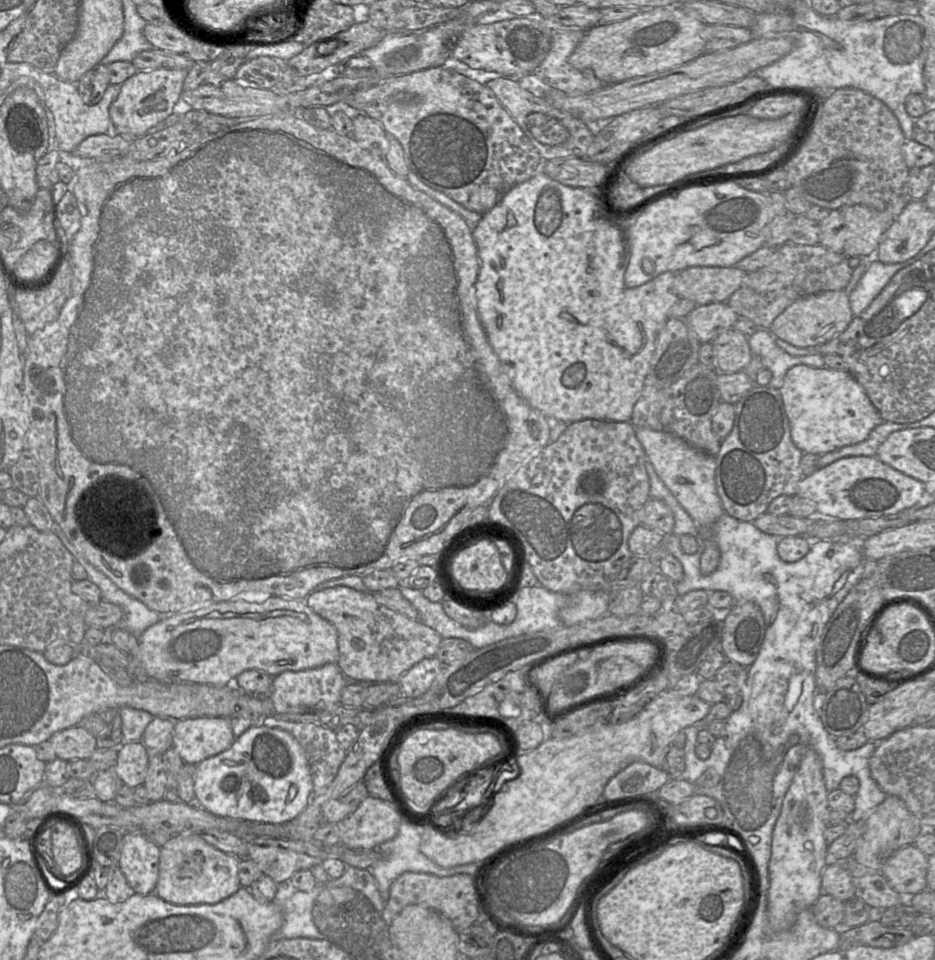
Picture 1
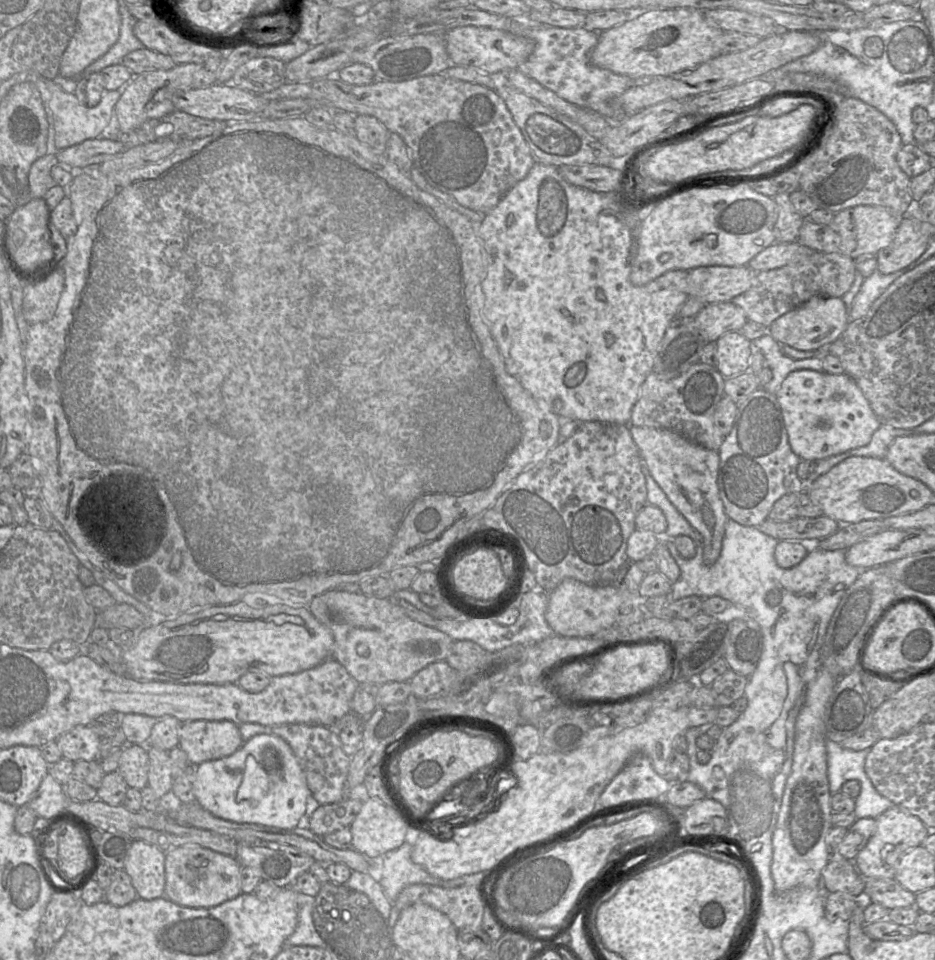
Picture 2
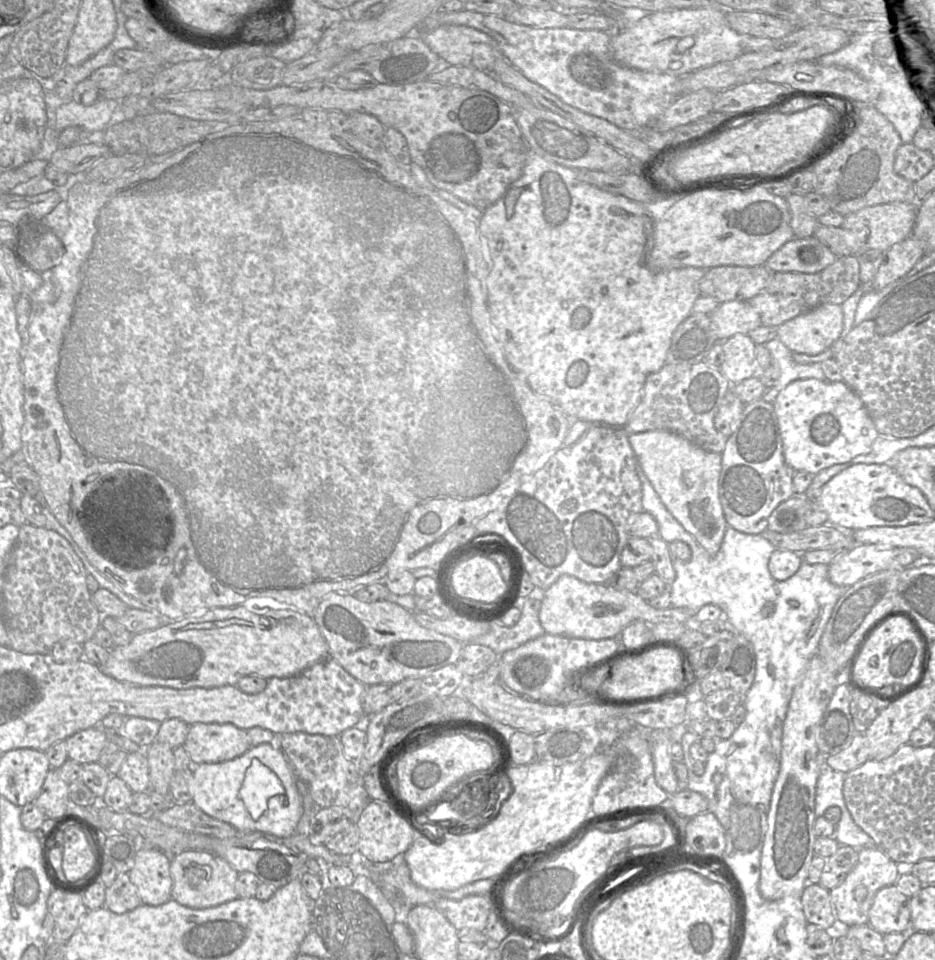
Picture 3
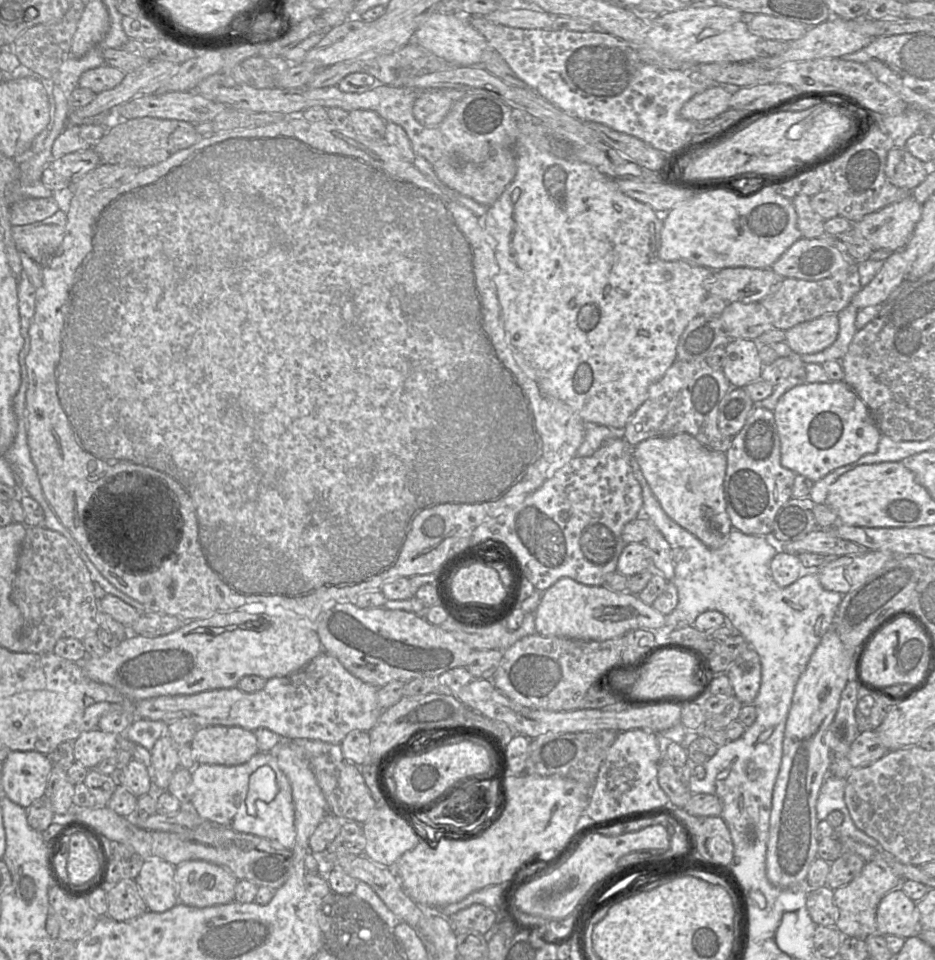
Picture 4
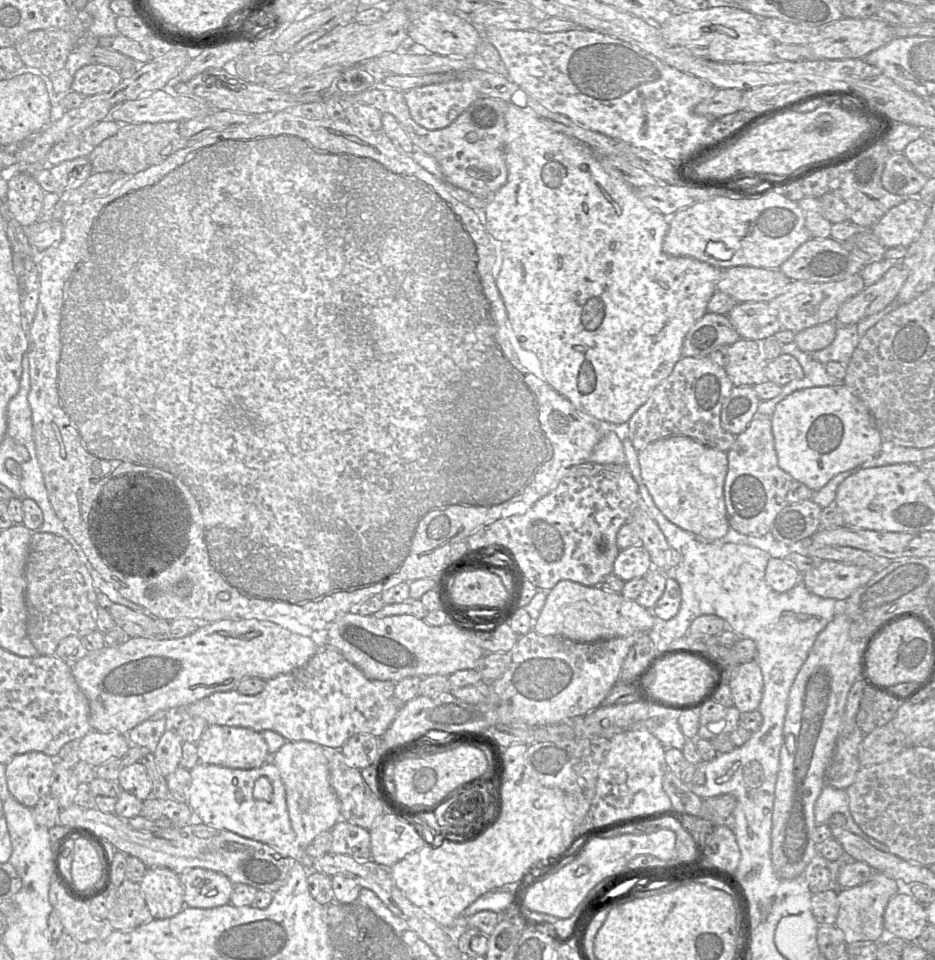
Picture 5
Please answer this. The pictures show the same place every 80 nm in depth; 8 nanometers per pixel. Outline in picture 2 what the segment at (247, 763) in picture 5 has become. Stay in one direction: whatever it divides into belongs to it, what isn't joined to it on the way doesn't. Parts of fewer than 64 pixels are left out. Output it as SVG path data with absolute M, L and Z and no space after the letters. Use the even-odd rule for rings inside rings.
M195 720L181 724L179 747L197 765L227 757L244 743L239 727L229 720Z

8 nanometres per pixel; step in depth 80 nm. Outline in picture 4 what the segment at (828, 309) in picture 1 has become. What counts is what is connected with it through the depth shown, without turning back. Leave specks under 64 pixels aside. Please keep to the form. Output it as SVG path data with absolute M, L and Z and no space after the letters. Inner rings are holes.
M829 313L786 330L785 342L794 352L810 355L832 345L838 333L838 314Z

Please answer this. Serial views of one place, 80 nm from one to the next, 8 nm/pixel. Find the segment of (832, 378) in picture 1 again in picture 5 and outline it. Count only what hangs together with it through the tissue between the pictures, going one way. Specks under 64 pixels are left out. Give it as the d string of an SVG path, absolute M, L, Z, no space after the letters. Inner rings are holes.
M844 383L797 390L783 399L771 415L779 467L812 491L820 490L835 475L862 465L880 453L883 438L861 400Z

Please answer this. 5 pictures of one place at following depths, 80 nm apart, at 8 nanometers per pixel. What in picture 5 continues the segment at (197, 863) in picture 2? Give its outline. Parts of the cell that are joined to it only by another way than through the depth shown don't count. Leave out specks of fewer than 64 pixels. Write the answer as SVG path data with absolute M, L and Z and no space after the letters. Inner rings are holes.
M200 867L179 875L184 888L185 906L214 908L229 903L234 884L225 875Z

